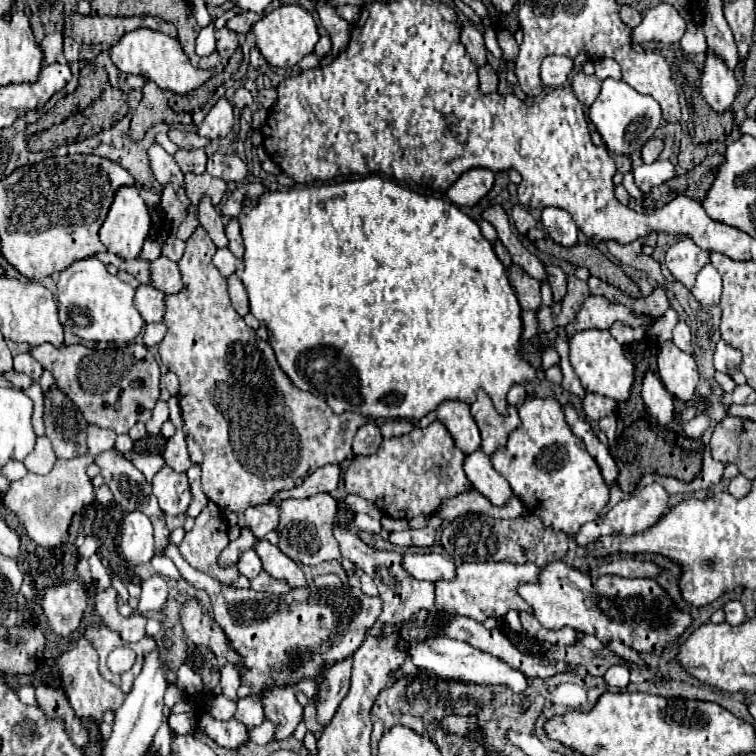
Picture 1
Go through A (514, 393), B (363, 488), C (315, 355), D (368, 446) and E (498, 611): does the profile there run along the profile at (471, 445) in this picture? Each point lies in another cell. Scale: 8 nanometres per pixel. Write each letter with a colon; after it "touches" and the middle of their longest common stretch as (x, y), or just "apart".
A: apart
B: touches (451, 437)
C: touches (452, 399)
D: apart
E: apart

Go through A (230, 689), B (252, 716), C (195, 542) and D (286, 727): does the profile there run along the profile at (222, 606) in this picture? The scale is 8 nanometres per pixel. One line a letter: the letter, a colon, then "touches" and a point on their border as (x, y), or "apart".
A: touches (238, 683)
B: touches (251, 697)
C: touches (201, 570)
D: touches (276, 689)

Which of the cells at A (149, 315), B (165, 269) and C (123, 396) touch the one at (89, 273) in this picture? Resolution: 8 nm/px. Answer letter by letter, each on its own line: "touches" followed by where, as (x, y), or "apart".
A: touches (137, 308)
B: apart
C: touches (119, 345)

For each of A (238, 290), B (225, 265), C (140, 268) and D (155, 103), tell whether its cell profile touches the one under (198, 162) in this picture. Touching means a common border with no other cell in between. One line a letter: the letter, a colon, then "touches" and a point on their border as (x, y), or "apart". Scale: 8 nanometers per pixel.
A: apart
B: apart
C: apart
D: apart

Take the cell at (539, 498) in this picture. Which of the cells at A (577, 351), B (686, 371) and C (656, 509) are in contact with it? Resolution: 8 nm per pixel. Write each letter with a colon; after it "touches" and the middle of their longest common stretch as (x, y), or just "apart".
A: apart
B: apart
C: touches (583, 524)

